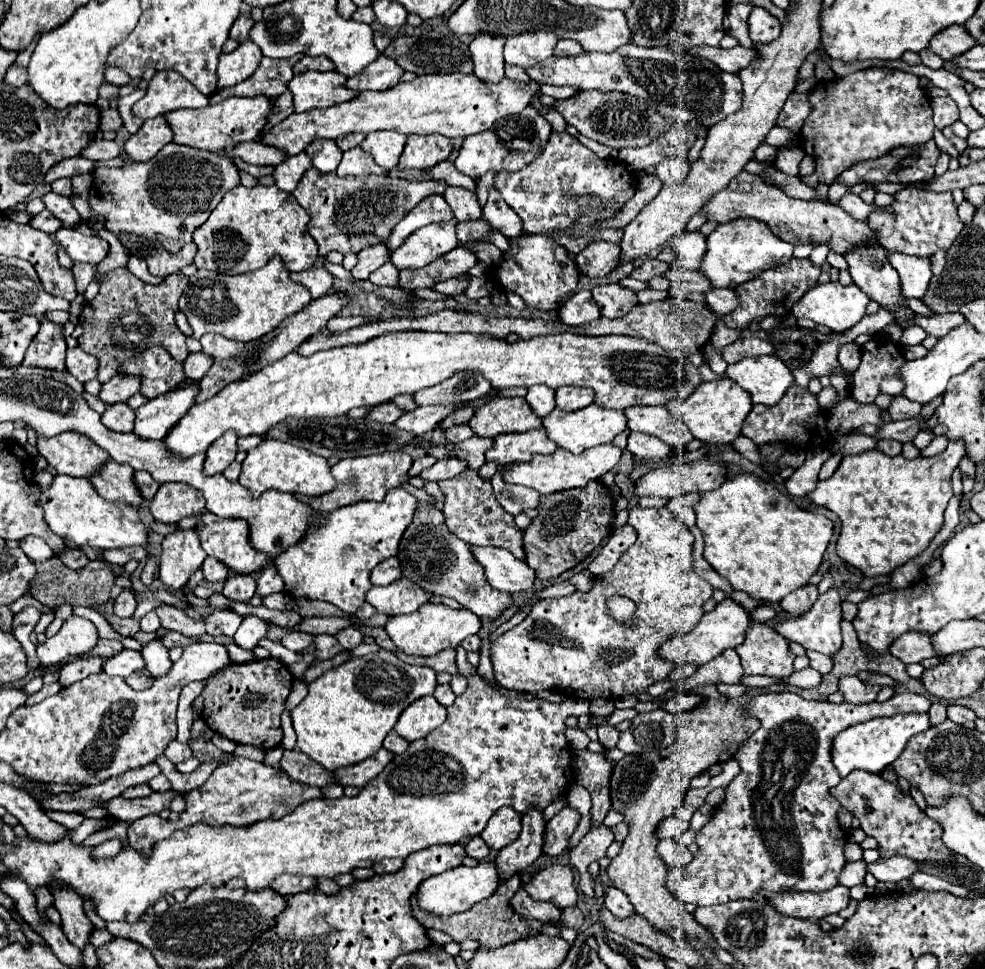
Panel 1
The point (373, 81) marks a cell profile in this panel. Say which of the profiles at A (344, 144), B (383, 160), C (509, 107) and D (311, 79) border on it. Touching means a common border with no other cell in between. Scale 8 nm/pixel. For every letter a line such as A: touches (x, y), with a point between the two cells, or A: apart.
A: apart
B: apart
C: touches (380, 90)
D: touches (348, 87)

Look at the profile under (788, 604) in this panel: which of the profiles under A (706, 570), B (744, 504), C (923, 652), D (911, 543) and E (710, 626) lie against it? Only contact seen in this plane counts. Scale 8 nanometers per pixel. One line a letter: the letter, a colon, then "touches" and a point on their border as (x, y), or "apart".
A: apart
B: touches (792, 591)
C: apart
D: apart
E: apart

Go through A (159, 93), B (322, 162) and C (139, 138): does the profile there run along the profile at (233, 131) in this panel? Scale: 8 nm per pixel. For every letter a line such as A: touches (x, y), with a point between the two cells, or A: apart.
A: touches (186, 107)
B: apart
C: touches (169, 127)

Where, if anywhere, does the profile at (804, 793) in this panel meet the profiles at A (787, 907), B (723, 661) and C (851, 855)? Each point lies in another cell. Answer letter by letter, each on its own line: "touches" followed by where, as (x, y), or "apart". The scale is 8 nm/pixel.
A: touches (794, 891)
B: apart
C: touches (843, 851)

